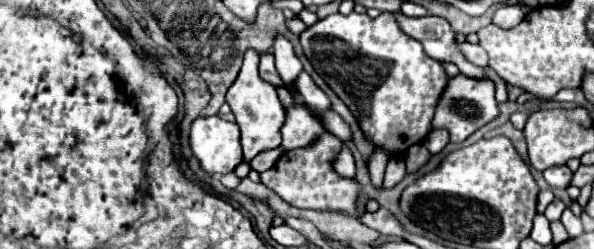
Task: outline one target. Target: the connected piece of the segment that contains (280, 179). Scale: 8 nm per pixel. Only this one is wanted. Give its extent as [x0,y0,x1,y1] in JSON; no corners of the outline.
[261,132,361,212]

